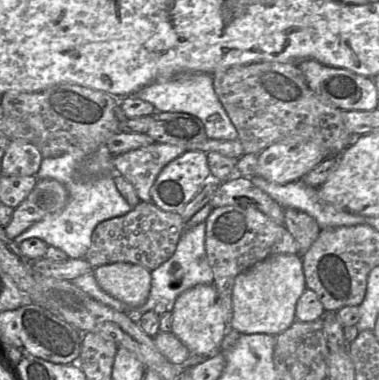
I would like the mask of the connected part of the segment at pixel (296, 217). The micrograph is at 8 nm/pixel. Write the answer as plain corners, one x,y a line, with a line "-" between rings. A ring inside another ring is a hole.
293,208
284,209
284,226
298,243
298,255
303,255
311,247
321,230
313,217

